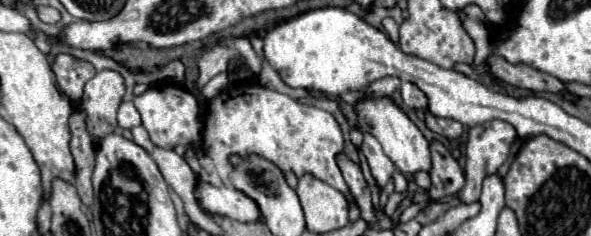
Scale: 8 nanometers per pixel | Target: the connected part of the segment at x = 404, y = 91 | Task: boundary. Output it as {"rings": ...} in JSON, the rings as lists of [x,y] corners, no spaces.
{"rings":[[[404,81],[400,85],[400,95],[408,109],[426,109],[426,105],[428,105],[428,97],[414,83]]]}

